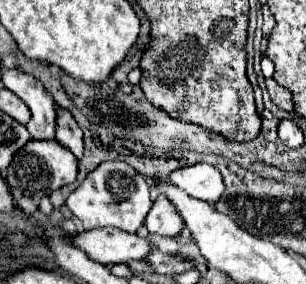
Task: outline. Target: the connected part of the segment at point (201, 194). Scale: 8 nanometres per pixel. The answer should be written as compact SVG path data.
M196 163L192 167L178 169L170 175L170 179L176 187L186 191L190 197L208 203L216 203L224 191L224 181L220 171L208 163Z

